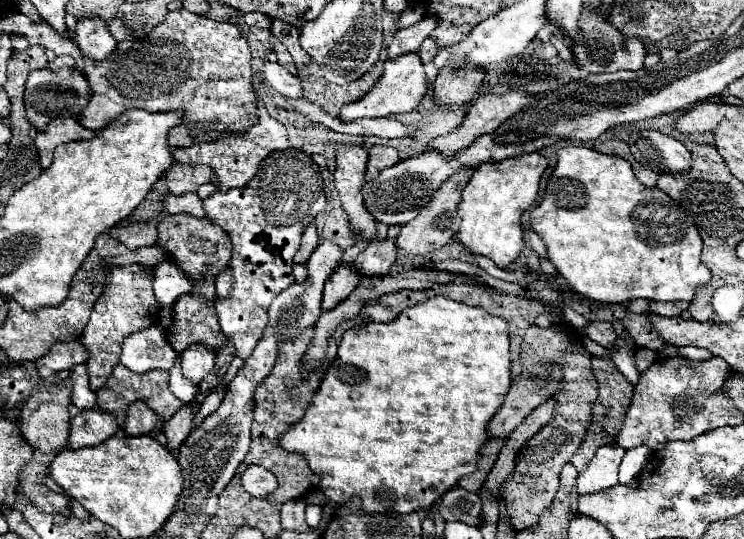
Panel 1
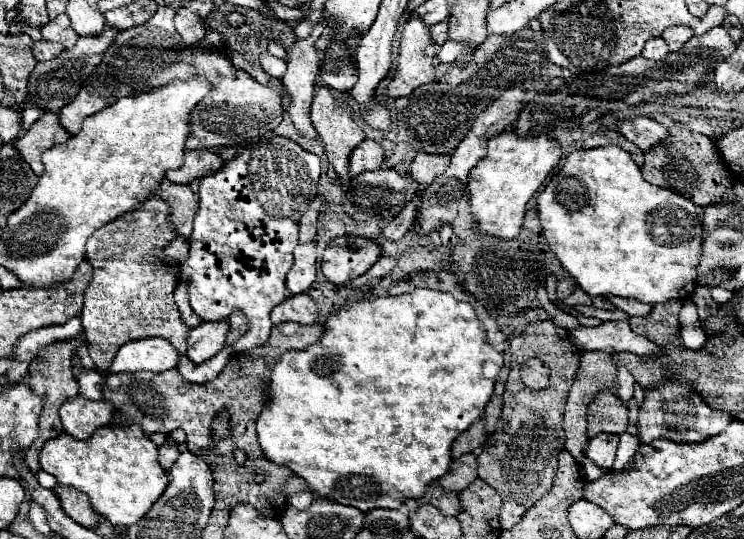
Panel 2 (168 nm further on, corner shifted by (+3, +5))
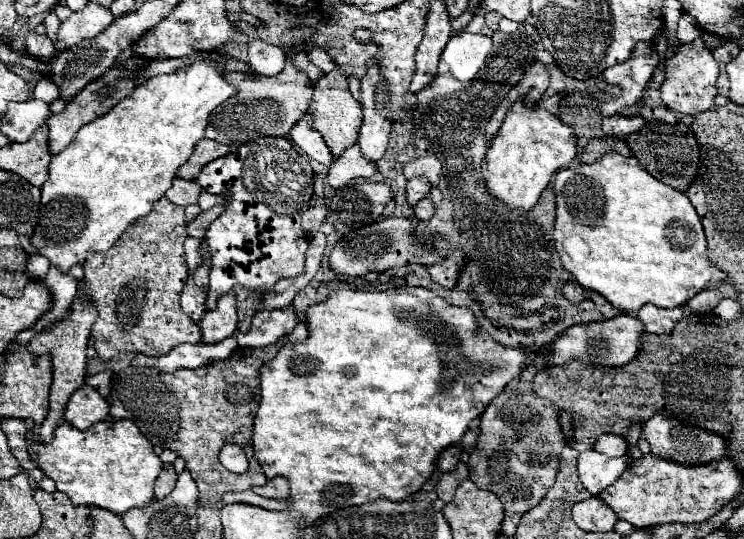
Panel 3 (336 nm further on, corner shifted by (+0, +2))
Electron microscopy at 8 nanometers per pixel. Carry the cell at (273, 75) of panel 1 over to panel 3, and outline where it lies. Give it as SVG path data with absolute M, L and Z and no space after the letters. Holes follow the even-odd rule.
M255 39L249 43L249 65L257 75L279 75L285 67L285 51Z

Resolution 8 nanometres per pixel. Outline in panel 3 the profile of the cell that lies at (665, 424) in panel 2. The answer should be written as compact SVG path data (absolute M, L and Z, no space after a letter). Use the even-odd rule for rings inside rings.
M655 411L653 417L643 423L643 437L651 445L651 453L657 453L665 459L673 459L677 463L709 463L715 459L721 459L727 453L725 439L721 439L717 433L705 431L701 427L687 427L683 421L675 417L667 417L663 411Z

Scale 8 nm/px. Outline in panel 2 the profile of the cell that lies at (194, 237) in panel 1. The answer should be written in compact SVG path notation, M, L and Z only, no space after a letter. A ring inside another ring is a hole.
M166 178L158 194L172 208L172 222L176 224L178 234L190 238L194 214L198 212L198 194L194 194L188 184L170 184Z

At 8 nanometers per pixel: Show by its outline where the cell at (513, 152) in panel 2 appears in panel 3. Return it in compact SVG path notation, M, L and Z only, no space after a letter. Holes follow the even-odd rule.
M517 101L491 141L491 147L481 163L481 175L487 185L487 193L495 201L511 209L529 211L537 203L541 191L549 185L553 173L557 173L563 165L569 165L575 155L577 139L573 129L563 125L557 115L539 107L525 107Z

